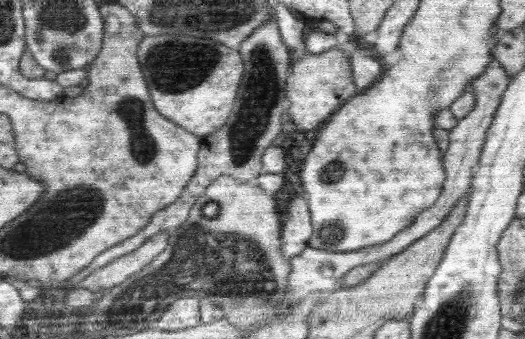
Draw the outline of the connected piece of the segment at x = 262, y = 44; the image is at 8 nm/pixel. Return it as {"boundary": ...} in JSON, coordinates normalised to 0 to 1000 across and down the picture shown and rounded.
{"boundary":[[[516,50],[507,74],[491,86],[482,106],[476,106],[457,133],[459,165],[467,183],[467,215],[446,307],[450,316],[444,319],[444,333],[436,342],[436,357],[427,375],[385,410],[373,516],[362,528],[339,587],[297,628],[291,646],[286,646],[286,658],[270,673],[259,696],[251,696],[244,708],[232,711],[230,720],[217,723],[194,743],[168,791],[156,794],[154,802],[133,820],[130,847],[149,847],[166,811],[267,732],[284,699],[297,696],[305,684],[326,684],[343,673],[358,646],[368,605],[389,575],[408,531],[430,519],[451,525],[453,534],[478,537],[488,528],[488,516],[495,519],[495,504],[499,504],[495,463],[499,463],[503,440],[518,431],[518,416],[533,392],[533,375],[537,375],[533,345],[549,316],[545,265],[549,263],[549,215],[556,198],[556,174],[552,174],[549,139],[537,127],[539,115],[533,115],[535,97],[530,91],[522,50]]]}

